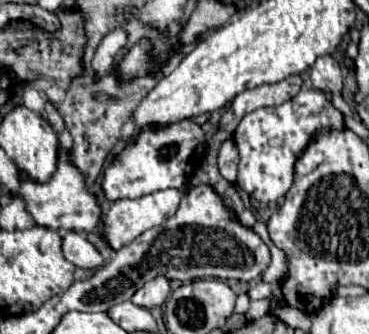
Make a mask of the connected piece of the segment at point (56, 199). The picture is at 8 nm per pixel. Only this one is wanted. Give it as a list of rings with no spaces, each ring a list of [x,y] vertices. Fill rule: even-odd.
[[[64,148],[58,150],[58,168],[48,182],[44,182],[44,184],[36,182],[26,172],[18,172],[18,180],[20,180],[20,188],[18,188],[16,196],[22,198],[26,212],[32,216],[32,220],[38,226],[60,230],[60,232],[70,230],[70,232],[78,232],[78,234],[90,234],[100,224],[100,218],[102,218],[100,202],[98,202],[96,194],[86,188],[86,174],[72,164],[68,150],[64,150]]]

